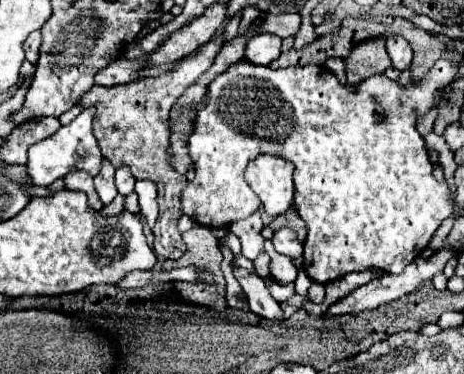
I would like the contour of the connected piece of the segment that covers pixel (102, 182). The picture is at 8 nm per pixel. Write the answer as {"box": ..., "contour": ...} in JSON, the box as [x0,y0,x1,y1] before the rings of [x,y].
{"box":[95,160,117,206],"contour":[[[103,160],[103,168],[101,172],[95,176],[95,188],[99,194],[99,200],[107,206],[111,204],[111,200],[117,196],[117,188],[115,188],[115,168],[109,164],[109,160]]]}

